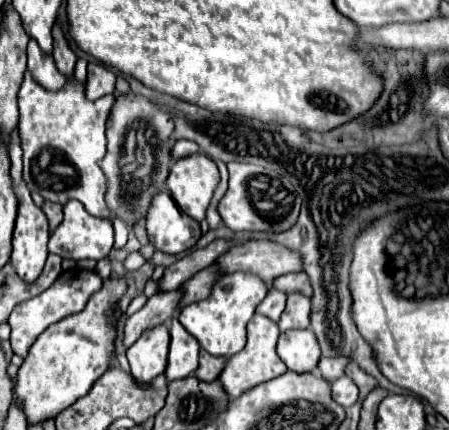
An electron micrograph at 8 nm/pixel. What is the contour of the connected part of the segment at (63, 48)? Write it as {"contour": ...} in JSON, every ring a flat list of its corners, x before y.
{"contour":[[59,26,53,28,53,40,55,40,55,44,53,44,53,60,55,60,55,64,57,64,57,70,59,70,63,76,71,78,73,72,75,72,77,56,75,56,73,50,69,48,69,44,67,44,63,32,59,30]]}

